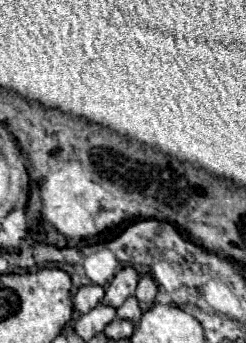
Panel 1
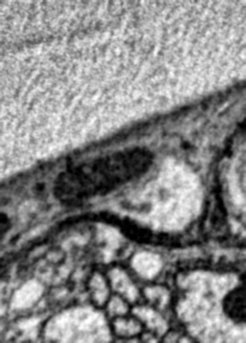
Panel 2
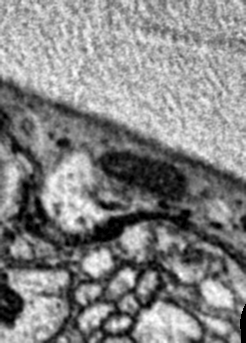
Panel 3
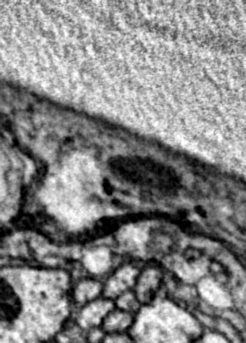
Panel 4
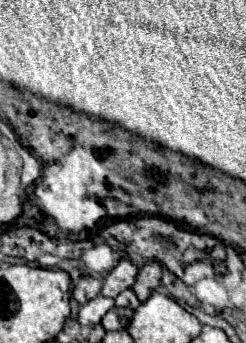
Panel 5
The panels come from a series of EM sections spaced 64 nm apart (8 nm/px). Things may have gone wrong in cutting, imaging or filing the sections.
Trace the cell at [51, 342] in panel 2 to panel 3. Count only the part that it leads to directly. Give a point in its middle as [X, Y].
[165, 332]

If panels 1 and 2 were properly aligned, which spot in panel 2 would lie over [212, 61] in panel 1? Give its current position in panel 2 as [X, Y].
[33, 61]

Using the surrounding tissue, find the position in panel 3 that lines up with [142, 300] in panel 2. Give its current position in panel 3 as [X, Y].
[103, 300]

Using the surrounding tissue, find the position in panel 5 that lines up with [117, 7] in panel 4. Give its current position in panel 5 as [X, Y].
[117, 7]

